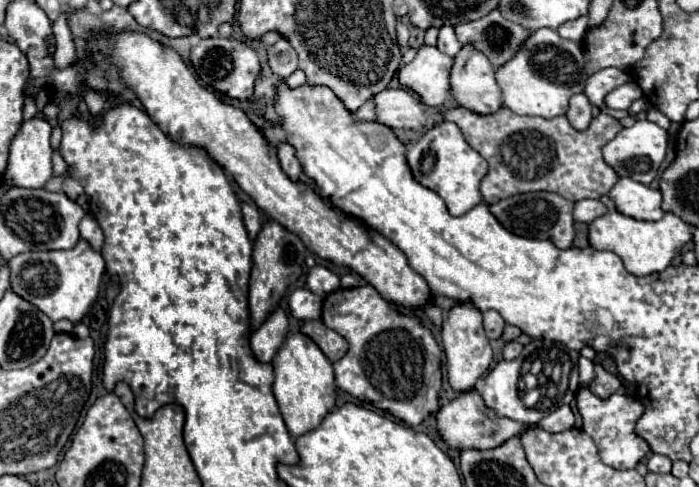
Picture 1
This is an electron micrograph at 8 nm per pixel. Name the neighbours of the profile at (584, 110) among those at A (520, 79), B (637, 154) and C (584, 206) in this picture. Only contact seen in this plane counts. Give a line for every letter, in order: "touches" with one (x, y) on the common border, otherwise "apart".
A: touches (569, 98)
B: apart
C: apart

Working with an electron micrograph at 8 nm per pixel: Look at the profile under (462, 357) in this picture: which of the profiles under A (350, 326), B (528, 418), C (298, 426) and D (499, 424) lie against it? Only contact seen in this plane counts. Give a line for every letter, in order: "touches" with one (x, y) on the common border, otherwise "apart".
A: touches (441, 347)
B: touches (488, 369)
C: apart
D: touches (467, 389)

